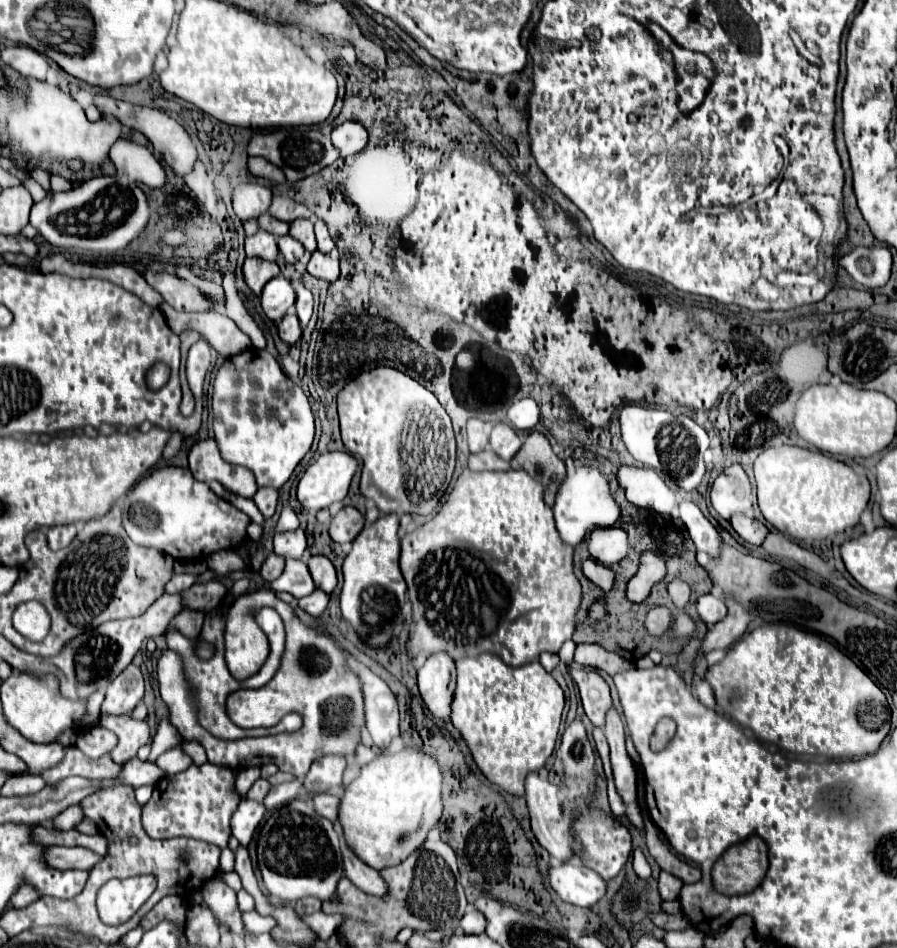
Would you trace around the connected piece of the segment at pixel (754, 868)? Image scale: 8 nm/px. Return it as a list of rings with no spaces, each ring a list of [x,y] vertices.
[[[750,837],[730,847],[712,869],[712,887],[722,895],[752,891],[768,869],[768,847],[760,837]]]

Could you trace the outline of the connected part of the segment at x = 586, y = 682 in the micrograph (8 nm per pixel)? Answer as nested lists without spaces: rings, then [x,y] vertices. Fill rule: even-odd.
[[[570,666],[568,671],[572,675],[572,679],[578,683],[586,715],[590,717],[590,721],[596,727],[602,727],[604,725],[604,711],[612,705],[608,683],[596,671],[573,669]]]

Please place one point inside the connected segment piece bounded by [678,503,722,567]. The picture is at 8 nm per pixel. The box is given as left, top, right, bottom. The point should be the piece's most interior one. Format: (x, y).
(705, 537)

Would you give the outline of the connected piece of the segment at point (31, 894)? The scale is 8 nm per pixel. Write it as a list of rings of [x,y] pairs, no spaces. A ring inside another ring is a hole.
[[[22,883],[18,889],[16,889],[16,893],[12,895],[12,905],[14,907],[26,907],[26,905],[30,905],[32,901],[36,901],[40,895],[38,895],[38,891],[36,889],[32,889],[28,883]]]

